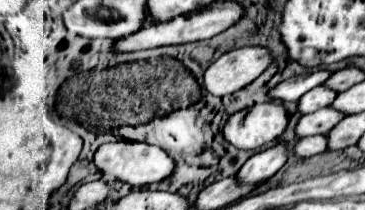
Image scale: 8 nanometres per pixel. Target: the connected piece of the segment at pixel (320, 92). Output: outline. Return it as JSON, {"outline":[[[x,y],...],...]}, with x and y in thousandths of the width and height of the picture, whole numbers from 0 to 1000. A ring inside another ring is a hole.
{"outline":[[[874,405],[874,414],[852,424],[852,433],[841,433],[841,443],[819,471],[819,529],[825,529],[830,548],[858,538],[858,529],[890,510],[890,500],[907,500],[918,462],[923,462],[923,433],[890,414],[890,405]]]}

